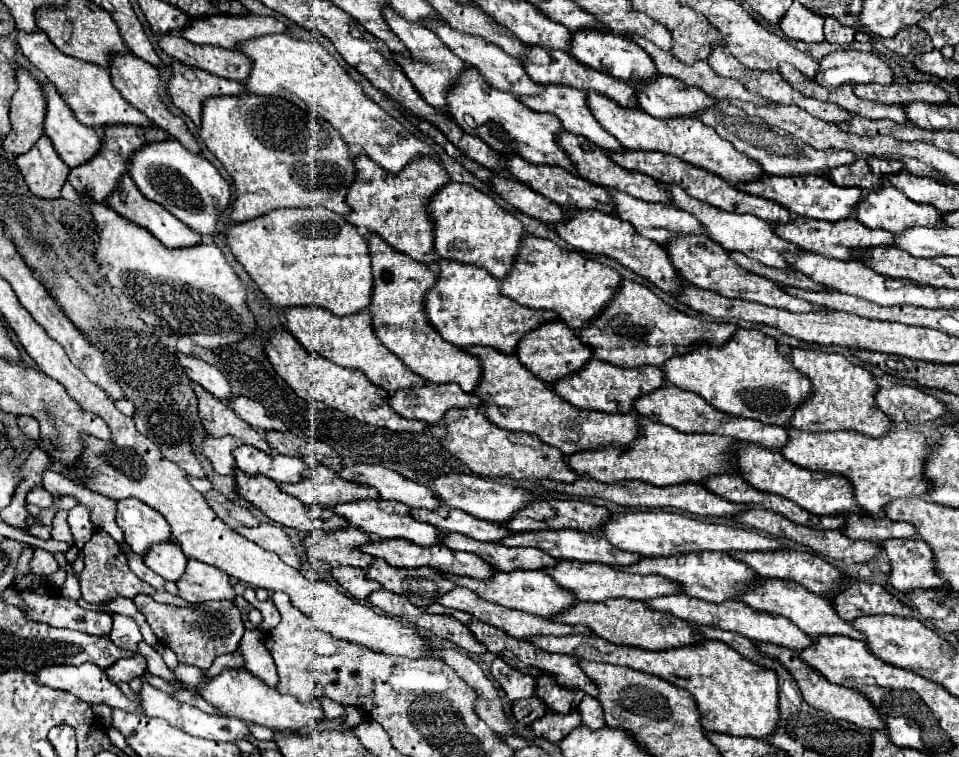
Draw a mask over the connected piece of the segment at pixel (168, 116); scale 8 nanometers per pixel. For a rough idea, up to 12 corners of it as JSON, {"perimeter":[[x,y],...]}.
{"perimeter":[[134,54],[114,56],[114,86],[186,150],[200,154],[184,120],[158,94],[160,72]]}

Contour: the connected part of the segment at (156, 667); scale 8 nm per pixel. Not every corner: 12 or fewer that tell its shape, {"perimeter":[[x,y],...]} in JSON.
{"perimeter":[[146,642],[138,644],[138,652],[148,662],[148,672],[160,676],[176,688],[200,694],[200,686],[184,686],[164,664],[154,648]]}

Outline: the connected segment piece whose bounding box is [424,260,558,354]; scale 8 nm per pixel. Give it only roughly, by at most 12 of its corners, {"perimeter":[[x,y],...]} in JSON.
{"perimeter":[[440,260],[426,314],[454,346],[514,354],[558,320],[500,292],[486,270]]}

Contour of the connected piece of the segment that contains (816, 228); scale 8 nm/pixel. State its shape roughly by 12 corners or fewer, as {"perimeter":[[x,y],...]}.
{"perimeter":[[798,218],[776,234],[806,252],[856,260],[854,248],[894,246],[892,232]]}

